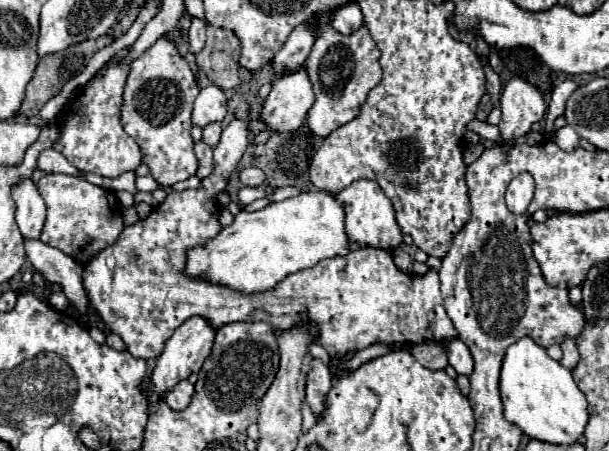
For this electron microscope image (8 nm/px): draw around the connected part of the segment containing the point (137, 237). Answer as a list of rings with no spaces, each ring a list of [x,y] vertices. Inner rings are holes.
[[[232,120],[228,128],[222,130],[220,142],[214,150],[214,170],[208,178],[202,180],[200,188],[170,192],[160,206],[152,208],[146,220],[138,220],[136,224],[126,226],[112,246],[104,248],[92,262],[88,262],[88,266],[84,266],[82,278],[92,308],[104,320],[104,324],[124,340],[126,350],[132,356],[144,360],[158,358],[164,344],[174,334],[174,330],[192,316],[206,318],[214,330],[220,330],[224,324],[230,322],[262,320],[272,324],[278,332],[286,332],[296,326],[302,326],[304,322],[310,322],[318,328],[314,342],[324,346],[330,356],[362,350],[374,342],[422,344],[426,340],[446,342],[458,338],[458,332],[442,306],[438,272],[428,270],[424,276],[406,274],[394,266],[392,254],[380,248],[354,250],[352,254],[348,254],[348,258],[330,258],[328,262],[320,262],[316,270],[302,270],[300,274],[290,274],[276,290],[270,290],[266,294],[242,294],[228,286],[188,276],[186,252],[194,246],[206,246],[206,242],[216,238],[218,232],[222,230],[218,212],[218,194],[226,192],[230,174],[234,172],[246,146],[248,146],[248,124],[242,120]]]

